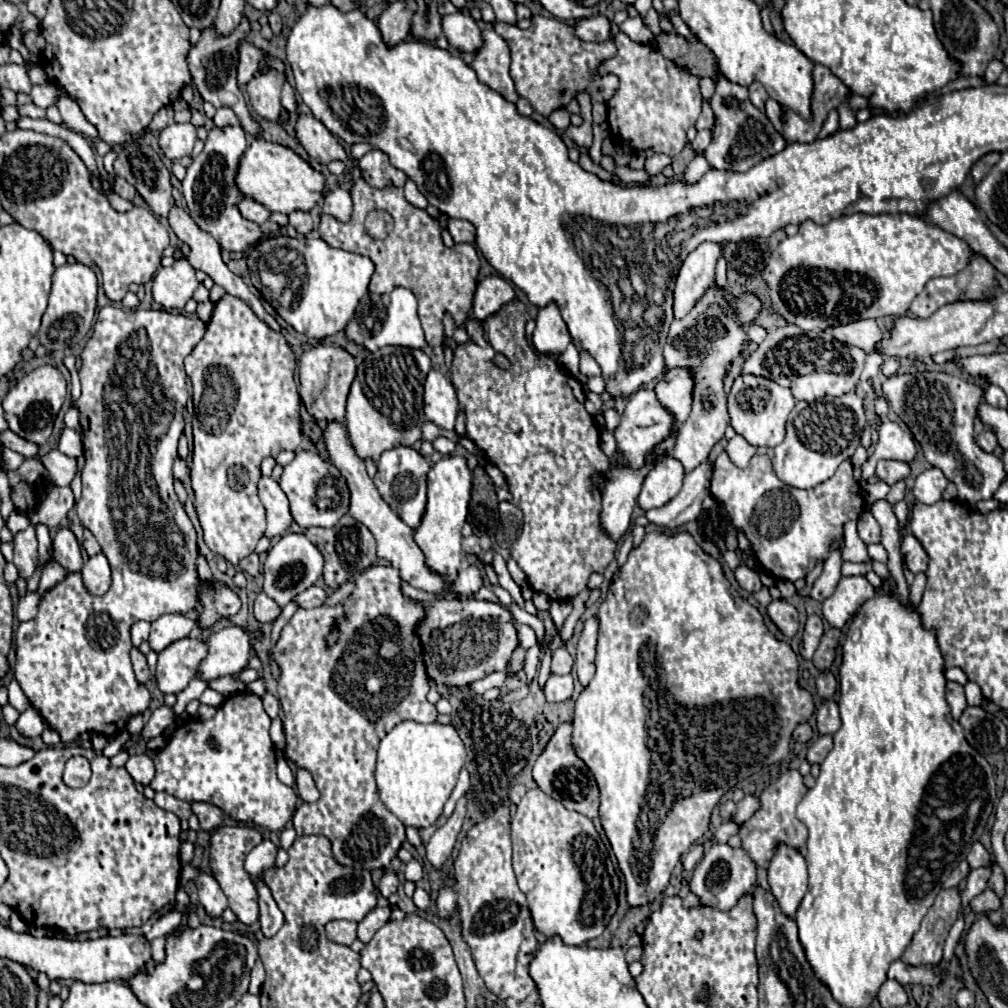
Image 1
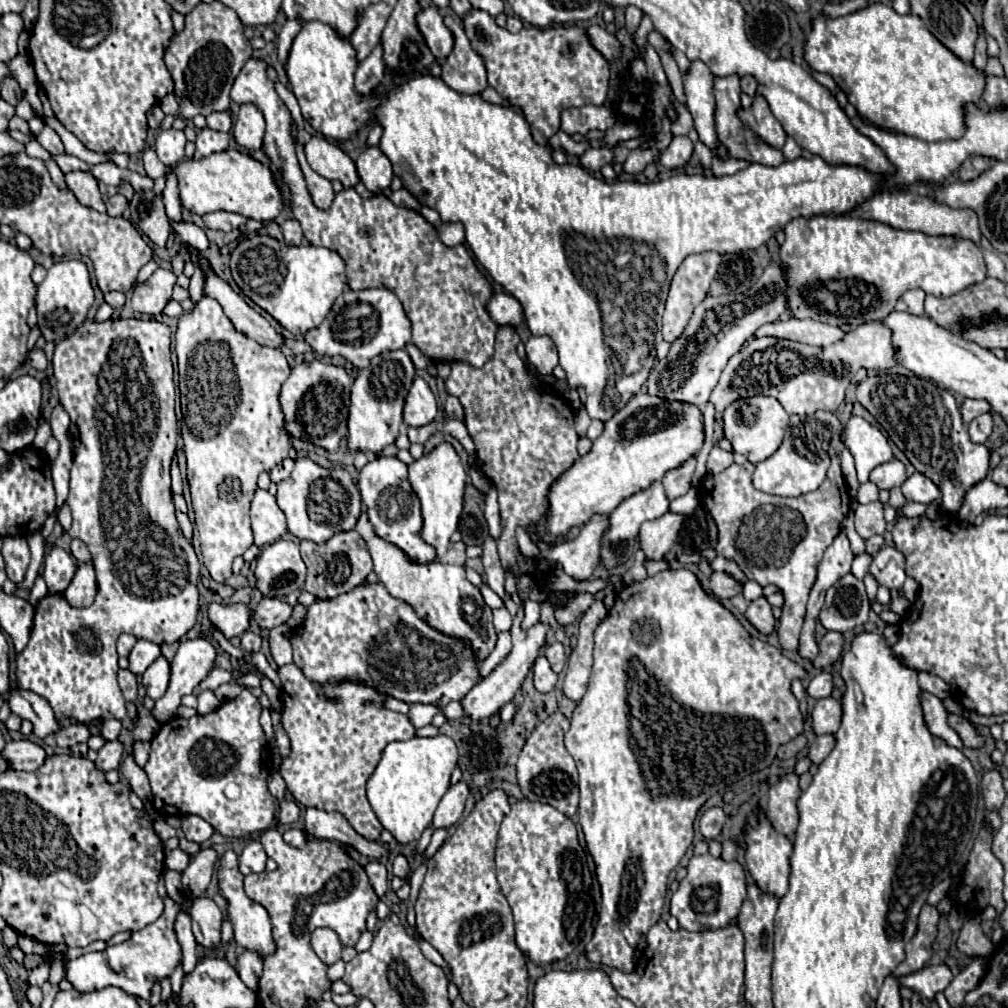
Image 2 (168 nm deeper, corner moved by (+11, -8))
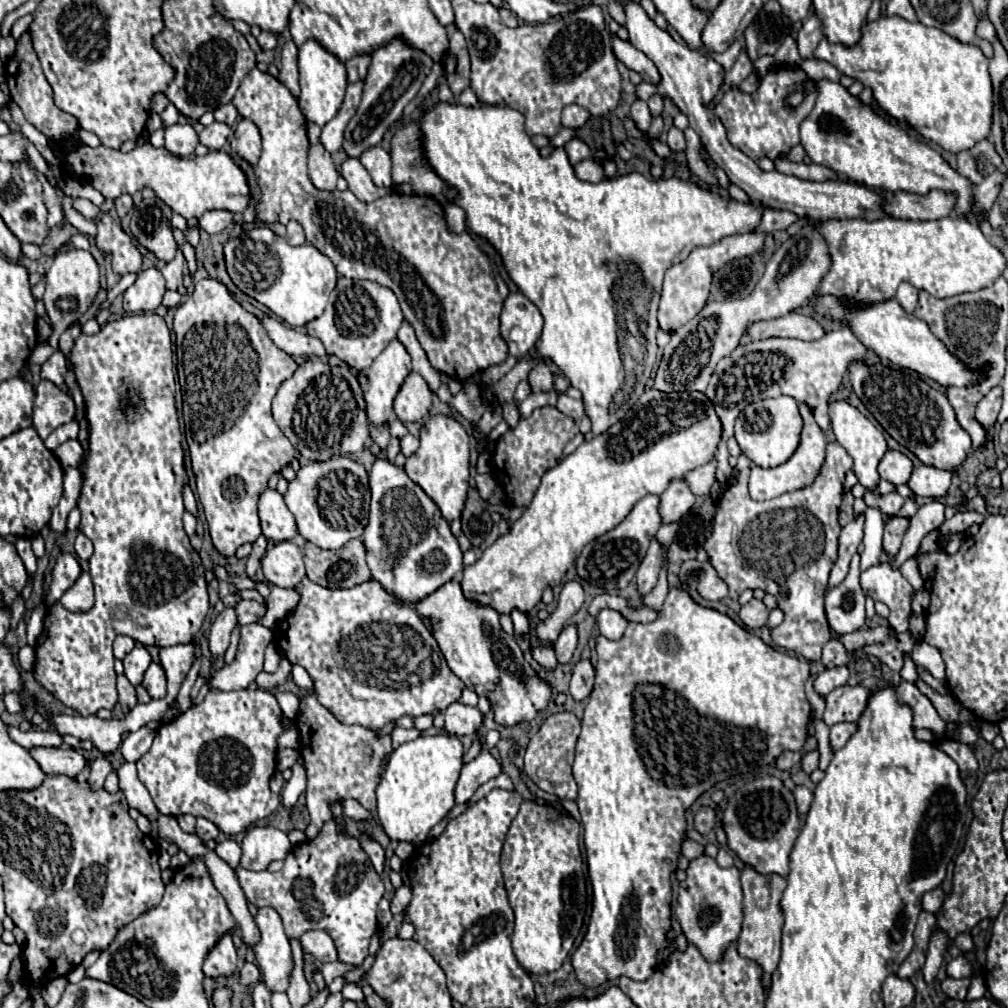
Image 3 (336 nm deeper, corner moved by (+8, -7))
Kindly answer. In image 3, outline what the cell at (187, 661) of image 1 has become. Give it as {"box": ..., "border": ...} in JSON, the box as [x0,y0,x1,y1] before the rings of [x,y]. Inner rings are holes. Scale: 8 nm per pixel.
{"box":[142,663,166,699],"border":[[[150,663],[148,671],[144,673],[142,681],[144,689],[150,693],[152,699],[164,699],[166,697],[166,679],[164,679],[164,669],[158,663]]]}

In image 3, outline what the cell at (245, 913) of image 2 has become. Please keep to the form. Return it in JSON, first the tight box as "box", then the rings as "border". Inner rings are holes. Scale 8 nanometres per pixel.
{"box":[254,907,294,991],"border":[[[270,907],[258,909],[254,919],[262,933],[260,943],[254,947],[254,955],[258,959],[264,983],[270,991],[286,991],[292,977],[294,959],[282,927],[282,919]]]}

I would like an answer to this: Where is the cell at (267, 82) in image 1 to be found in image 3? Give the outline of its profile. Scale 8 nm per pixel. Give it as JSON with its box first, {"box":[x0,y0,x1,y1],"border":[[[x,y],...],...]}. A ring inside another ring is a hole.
{"box":[230,119,262,165],"border":[[[248,119],[238,121],[236,131],[234,131],[234,139],[230,141],[230,145],[246,163],[250,163],[250,165],[258,163],[262,143],[260,143],[258,127],[252,121],[248,121]]]}

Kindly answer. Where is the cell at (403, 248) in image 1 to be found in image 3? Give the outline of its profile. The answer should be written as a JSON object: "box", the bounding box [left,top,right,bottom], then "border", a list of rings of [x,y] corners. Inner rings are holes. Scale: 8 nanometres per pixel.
{"box":[232,67,510,381],"border":[[[256,67],[244,77],[232,103],[236,105],[240,117],[250,119],[262,135],[262,157],[254,167],[254,177],[260,189],[260,199],[254,207],[258,223],[280,221],[286,225],[294,219],[304,227],[306,239],[334,263],[338,275],[350,279],[370,279],[392,289],[400,301],[404,317],[416,329],[416,337],[436,371],[464,381],[506,359],[508,345],[500,335],[500,311],[510,289],[468,231],[452,233],[448,229],[442,203],[428,195],[394,193],[372,203],[362,203],[354,197],[352,207],[352,203],[342,199],[340,193],[334,197],[330,191],[318,191],[308,177],[306,157],[310,143],[306,135],[306,119],[298,101],[276,77],[262,73]]]}

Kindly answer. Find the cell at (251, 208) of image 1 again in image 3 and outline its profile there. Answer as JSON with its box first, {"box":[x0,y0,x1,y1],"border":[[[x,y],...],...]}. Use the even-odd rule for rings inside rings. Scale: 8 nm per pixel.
{"box":[198,211,232,235],"border":[[[206,211],[198,219],[198,223],[210,235],[212,233],[220,233],[220,231],[224,231],[232,223],[232,213],[230,211]]]}

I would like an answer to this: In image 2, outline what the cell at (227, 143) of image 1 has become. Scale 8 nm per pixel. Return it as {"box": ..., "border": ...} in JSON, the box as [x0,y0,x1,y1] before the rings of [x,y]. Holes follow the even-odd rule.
{"box":[195,128,229,160],"border":[[[203,128],[197,134],[197,148],[195,148],[195,160],[201,160],[205,156],[211,156],[215,152],[223,152],[229,148],[229,134],[225,132],[215,132],[211,128]]]}

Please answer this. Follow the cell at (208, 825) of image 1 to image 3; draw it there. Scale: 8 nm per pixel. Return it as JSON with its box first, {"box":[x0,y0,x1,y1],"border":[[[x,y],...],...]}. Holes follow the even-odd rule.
{"box":[196,817,220,843],"border":[[[198,817],[198,821],[196,821],[196,835],[198,835],[204,843],[216,839],[218,833],[220,833],[220,831],[218,831],[218,827],[216,827],[214,823],[210,823],[210,821],[204,819],[204,817]]]}

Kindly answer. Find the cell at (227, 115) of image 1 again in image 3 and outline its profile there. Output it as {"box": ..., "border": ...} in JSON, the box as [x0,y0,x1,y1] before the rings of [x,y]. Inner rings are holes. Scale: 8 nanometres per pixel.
{"box":[214,103,238,127],"border":[[[226,103],[226,105],[222,105],[222,107],[218,107],[214,111],[214,117],[216,117],[216,121],[222,121],[222,123],[232,127],[236,123],[236,119],[238,119],[238,111],[236,111],[236,107],[232,103]]]}

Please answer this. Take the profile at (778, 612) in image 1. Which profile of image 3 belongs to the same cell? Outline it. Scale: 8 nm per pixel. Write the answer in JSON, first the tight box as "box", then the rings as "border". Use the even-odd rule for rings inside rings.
{"box":[738,599,768,629],"border":[[[752,599],[748,601],[746,605],[742,605],[742,609],[738,611],[738,617],[742,619],[742,623],[750,629],[756,629],[756,627],[764,627],[766,625],[766,619],[768,619],[768,609],[762,601],[758,599]]]}

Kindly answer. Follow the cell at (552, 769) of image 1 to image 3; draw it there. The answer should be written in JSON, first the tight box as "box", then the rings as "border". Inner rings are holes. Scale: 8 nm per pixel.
{"box":[524,713,580,799],"border":[[[556,713],[550,715],[540,731],[530,739],[524,755],[524,773],[546,793],[556,795],[558,799],[576,799],[578,787],[572,777],[574,763],[574,747],[580,735],[580,721],[572,713]]]}

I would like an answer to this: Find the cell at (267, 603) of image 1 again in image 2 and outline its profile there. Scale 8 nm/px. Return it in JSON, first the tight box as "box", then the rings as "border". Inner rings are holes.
{"box":[207,602,251,638],"border":[[[209,602],[207,616],[211,624],[225,634],[225,638],[241,636],[243,632],[249,630],[249,624],[251,624],[251,608],[241,602],[231,604],[231,606]]]}

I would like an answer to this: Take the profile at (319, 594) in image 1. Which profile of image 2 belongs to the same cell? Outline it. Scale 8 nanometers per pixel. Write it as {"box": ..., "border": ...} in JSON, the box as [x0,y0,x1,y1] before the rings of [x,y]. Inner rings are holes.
{"box":[253,598,293,628],"border":[[[263,598],[261,604],[257,606],[257,610],[253,612],[253,620],[261,626],[261,628],[273,628],[277,624],[283,624],[291,618],[293,606],[277,600],[277,598]]]}

